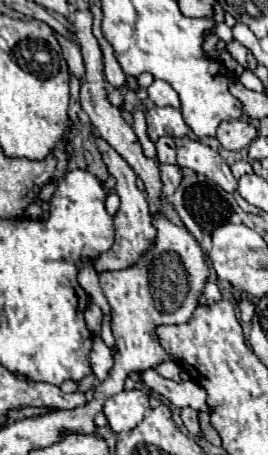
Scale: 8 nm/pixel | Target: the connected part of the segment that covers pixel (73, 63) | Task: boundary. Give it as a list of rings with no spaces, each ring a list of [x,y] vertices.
[[[56,35],[56,37],[60,41],[60,45],[62,45],[62,53],[64,53],[64,59],[68,61],[68,67],[70,67],[72,75],[82,81],[86,69],[84,69],[84,61],[82,61],[82,53],[80,53],[78,45],[74,41],[66,39],[66,37],[60,37],[60,35]]]

